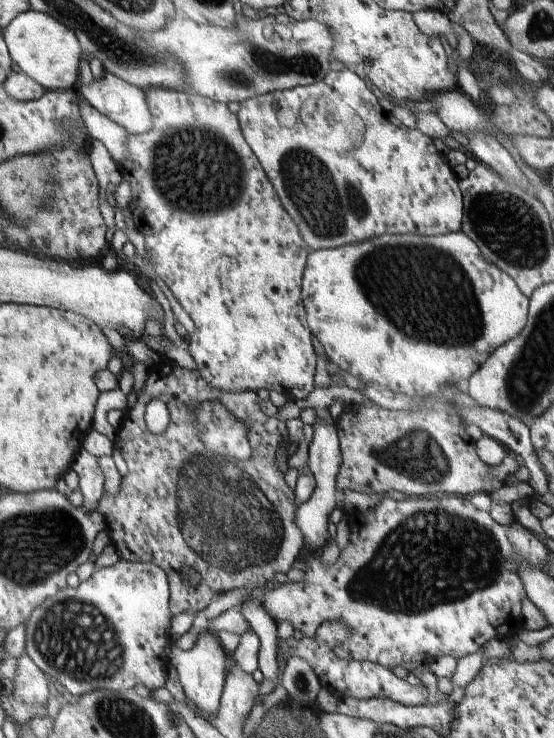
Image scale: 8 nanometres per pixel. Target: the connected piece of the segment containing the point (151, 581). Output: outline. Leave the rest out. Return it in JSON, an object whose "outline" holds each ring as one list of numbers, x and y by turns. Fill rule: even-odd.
{"outline":[[121,558,115,566,101,568,94,571,91,577,79,584,77,588,66,587,64,590,54,594,52,598,48,598,48,602,44,602,44,606,39,605,31,614,30,620,26,622,25,638,26,654,56,682,59,690,68,690,72,696,82,697,83,694,90,693,95,690,108,689,111,691,123,691,136,689,137,686,144,686,150,691,158,690,164,686,166,682,166,664,168,664,168,650,166,644,166,630,170,626,172,614,168,608,168,580,166,580,166,571,155,563,132,562]]}

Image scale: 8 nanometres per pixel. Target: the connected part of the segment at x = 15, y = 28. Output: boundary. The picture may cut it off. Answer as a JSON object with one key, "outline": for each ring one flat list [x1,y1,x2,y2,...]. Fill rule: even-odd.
{"outline":[[31,8,12,20,3,37,15,69,24,71,46,90,74,90,80,72,82,46,75,31,62,20]]}

